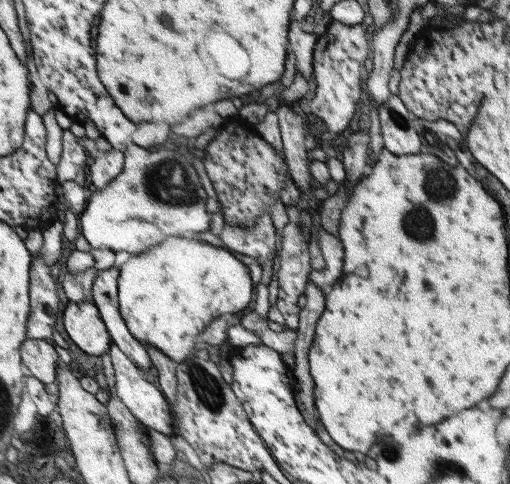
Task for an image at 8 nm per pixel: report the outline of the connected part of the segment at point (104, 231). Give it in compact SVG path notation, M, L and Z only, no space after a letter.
M133 143L123 152L123 172L104 190L92 189L87 207L78 216L80 232L94 249L145 253L167 237L208 231L210 213L206 211L206 191L181 150L156 147L151 151Z

